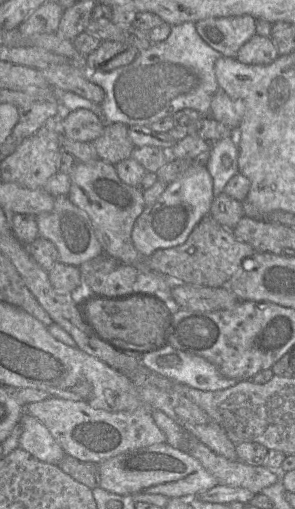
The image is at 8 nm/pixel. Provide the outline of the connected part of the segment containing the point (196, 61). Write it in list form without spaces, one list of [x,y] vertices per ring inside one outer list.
[[[183,22],[172,25],[167,39],[140,51],[128,65],[109,72],[86,70],[87,80],[100,86],[105,93],[100,105],[72,92],[55,91],[55,101],[66,112],[87,109],[105,124],[123,123],[128,127],[149,126],[185,108],[197,110],[203,116],[210,116],[212,98],[219,90],[215,62],[221,56],[223,55],[220,52],[201,38],[195,23]]]

